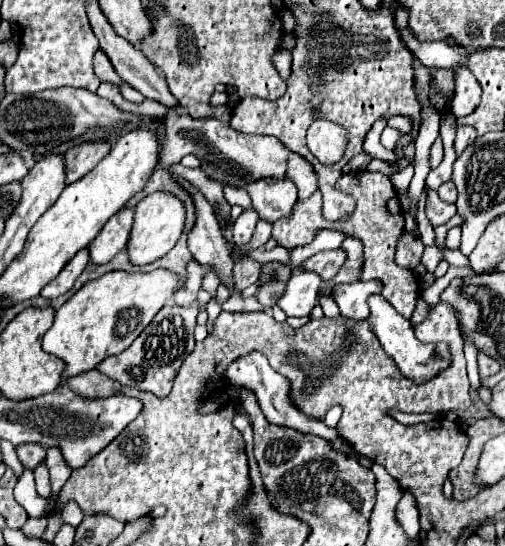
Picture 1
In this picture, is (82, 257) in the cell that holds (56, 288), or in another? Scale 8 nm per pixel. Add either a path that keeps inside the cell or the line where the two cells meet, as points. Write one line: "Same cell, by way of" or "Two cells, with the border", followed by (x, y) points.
Same cell, by way of (67, 281)

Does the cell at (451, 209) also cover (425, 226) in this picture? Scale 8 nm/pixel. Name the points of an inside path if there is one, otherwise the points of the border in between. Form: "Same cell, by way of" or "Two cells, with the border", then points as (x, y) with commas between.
Two cells, with the border (428, 189), (426, 214), (429, 220), (431, 220), (433, 226), (436, 227)

